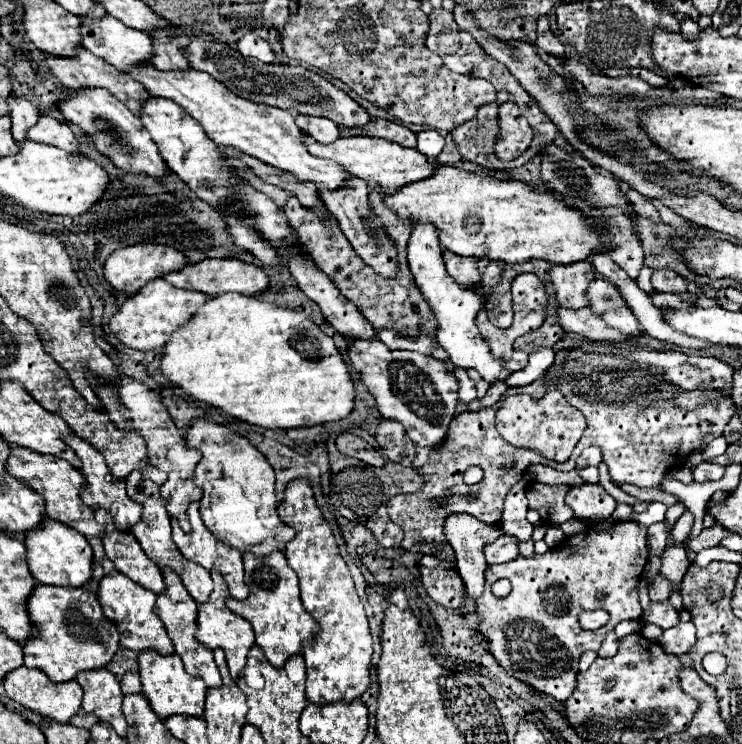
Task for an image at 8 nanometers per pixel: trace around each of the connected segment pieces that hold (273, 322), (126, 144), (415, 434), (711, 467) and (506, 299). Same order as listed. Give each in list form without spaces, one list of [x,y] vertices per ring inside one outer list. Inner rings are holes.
[[[244,294],[210,298],[192,318],[192,324],[180,328],[164,346],[162,374],[188,396],[262,428],[308,428],[336,422],[348,418],[356,398],[350,368],[330,336],[302,312]]]
[[[80,90],[80,92],[70,92],[68,96],[64,96],[64,100],[60,102],[60,114],[80,126],[88,140],[92,140],[96,144],[96,148],[108,156],[118,168],[122,170],[130,170],[130,172],[144,172],[148,176],[162,176],[166,170],[164,160],[158,154],[158,148],[154,144],[154,140],[150,138],[148,130],[142,126],[138,116],[132,116],[132,112],[120,104],[118,100],[114,100],[112,94],[108,94],[106,90]]]
[[[350,340],[348,356],[352,368],[376,398],[384,418],[400,422],[412,442],[420,446],[444,446],[458,404],[458,380],[446,370],[444,362],[432,356],[420,356],[418,352],[390,350],[380,340]]]
[[[702,462],[698,466],[692,468],[692,474],[694,474],[694,480],[696,482],[714,482],[714,480],[720,480],[722,474],[724,474],[724,466],[720,464],[712,464],[712,462]]]
[[[492,260],[482,272],[482,290],[484,290],[484,306],[488,312],[488,320],[498,326],[498,328],[510,328],[512,326],[512,294],[510,294],[510,284],[516,276],[506,276],[504,266],[508,262],[502,260]],[[498,270],[502,274],[494,274]]]

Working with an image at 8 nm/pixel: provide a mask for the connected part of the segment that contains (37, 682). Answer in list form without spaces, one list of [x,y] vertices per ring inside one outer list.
[[[20,666],[12,670],[4,678],[4,688],[6,688],[6,694],[18,704],[30,708],[32,712],[38,712],[48,720],[56,720],[60,724],[70,722],[70,718],[80,710],[80,704],[82,704],[82,688],[76,680],[68,680],[68,684],[54,684],[52,680],[48,680],[48,676],[44,676],[44,672],[36,668]]]

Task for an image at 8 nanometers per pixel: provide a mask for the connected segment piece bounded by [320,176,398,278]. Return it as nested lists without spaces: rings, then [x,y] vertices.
[[[352,176],[352,188],[342,188],[340,192],[324,192],[324,188],[320,188],[320,198],[324,200],[328,212],[332,212],[334,220],[338,222],[340,230],[344,232],[344,236],[348,238],[348,242],[352,244],[356,254],[370,268],[374,268],[376,274],[380,274],[384,278],[394,278],[398,272],[398,250],[396,250],[396,244],[392,242],[392,238],[388,236],[384,224],[374,216],[374,212],[370,208],[366,182]]]

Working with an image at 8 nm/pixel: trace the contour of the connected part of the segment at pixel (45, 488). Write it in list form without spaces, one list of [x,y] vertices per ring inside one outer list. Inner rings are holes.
[[[12,444],[10,456],[8,456],[4,468],[8,474],[24,480],[26,484],[30,484],[30,488],[34,488],[36,492],[40,492],[40,496],[44,496],[46,514],[50,518],[64,522],[66,526],[78,530],[84,536],[92,536],[92,534],[102,532],[100,524],[94,520],[94,510],[88,504],[84,504],[80,494],[78,494],[82,484],[84,484],[84,476],[80,474],[80,470],[76,470],[66,460],[60,460],[56,456],[44,456],[44,454],[32,452],[28,448],[18,448],[16,444]]]

